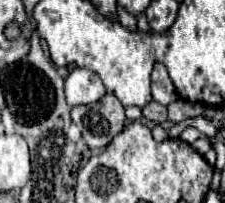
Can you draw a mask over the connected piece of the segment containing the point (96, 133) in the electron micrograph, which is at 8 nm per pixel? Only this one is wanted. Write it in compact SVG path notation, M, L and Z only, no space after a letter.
M105 94L99 102L87 106L75 106L71 110L71 120L83 134L83 140L91 150L105 148L113 136L117 136L125 126L125 108L113 96Z

